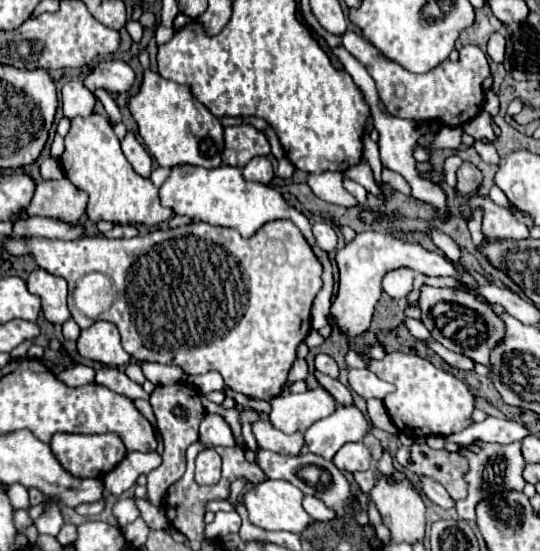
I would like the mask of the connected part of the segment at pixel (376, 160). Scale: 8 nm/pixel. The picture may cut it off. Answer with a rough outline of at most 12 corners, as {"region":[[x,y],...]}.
{"region":[[363,137],[363,159],[371,166],[375,180],[381,180],[382,163],[377,143]]}

